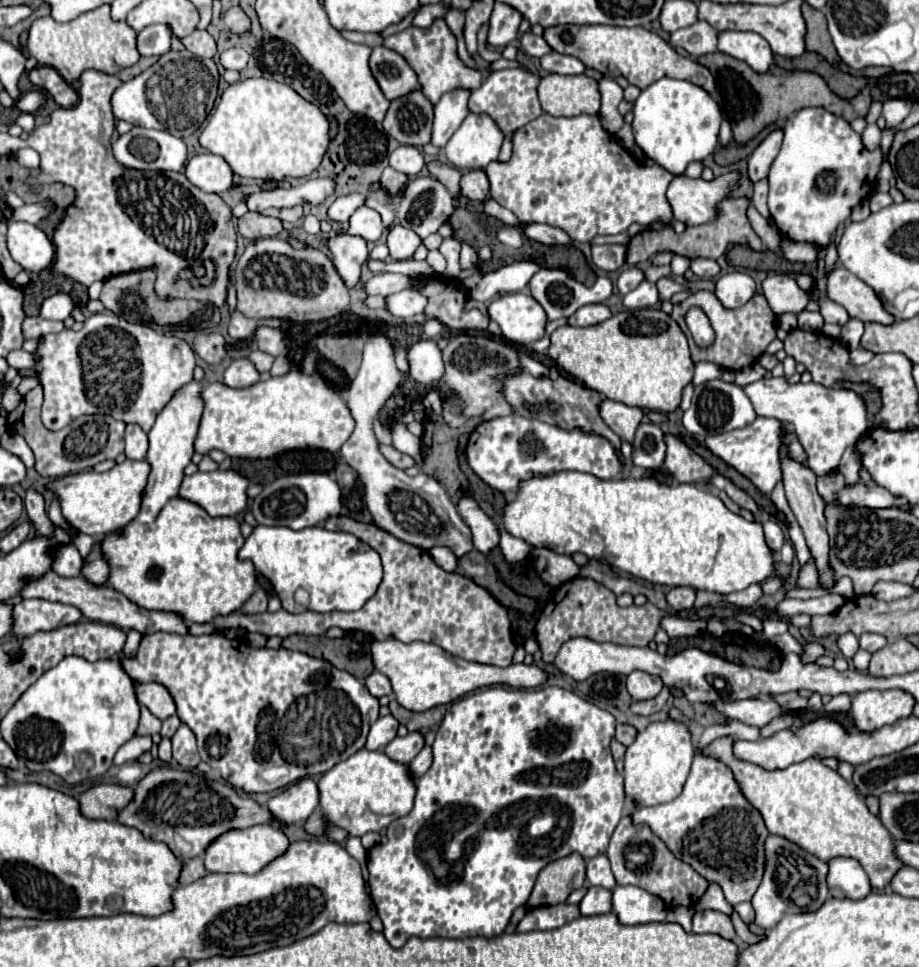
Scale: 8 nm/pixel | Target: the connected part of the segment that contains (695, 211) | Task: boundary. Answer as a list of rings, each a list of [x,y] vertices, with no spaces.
[[[737,170],[713,180],[677,176],[667,190],[667,200],[673,208],[675,220],[681,220],[685,226],[713,222],[717,218],[717,204],[739,186],[739,180],[741,174]]]

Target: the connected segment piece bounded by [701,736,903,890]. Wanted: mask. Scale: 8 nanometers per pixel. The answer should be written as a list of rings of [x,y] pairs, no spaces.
[[[733,736],[717,738],[707,744],[701,754],[731,768],[743,796],[761,812],[771,834],[799,844],[823,862],[835,856],[855,858],[867,872],[873,888],[883,890],[889,886],[893,874],[903,866],[895,856],[893,838],[881,820],[869,812],[865,800],[855,792],[855,788],[839,776],[839,772],[825,766],[819,758],[809,758],[801,764],[767,772],[757,764],[737,760],[733,756],[733,740]]]

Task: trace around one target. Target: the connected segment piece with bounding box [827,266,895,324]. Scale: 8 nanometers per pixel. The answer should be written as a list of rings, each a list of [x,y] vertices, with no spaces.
[[[837,266],[835,272],[827,278],[827,296],[841,304],[849,316],[863,322],[881,322],[891,324],[895,318],[885,312],[879,296],[863,280],[851,274],[847,268]]]

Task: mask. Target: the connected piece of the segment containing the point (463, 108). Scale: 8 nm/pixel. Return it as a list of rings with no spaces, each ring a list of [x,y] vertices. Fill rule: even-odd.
[[[453,90],[447,92],[435,106],[431,144],[437,146],[439,150],[443,150],[447,140],[453,136],[453,132],[461,126],[461,122],[469,114],[467,100],[469,100],[469,90]]]

